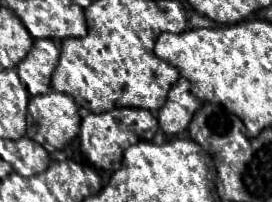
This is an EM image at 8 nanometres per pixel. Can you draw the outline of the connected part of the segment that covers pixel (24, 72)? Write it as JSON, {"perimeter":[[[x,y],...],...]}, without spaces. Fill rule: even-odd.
{"perimeter":[[[34,40],[28,56],[16,66],[22,84],[32,96],[50,92],[50,76],[60,60],[60,50],[52,40]]]}

